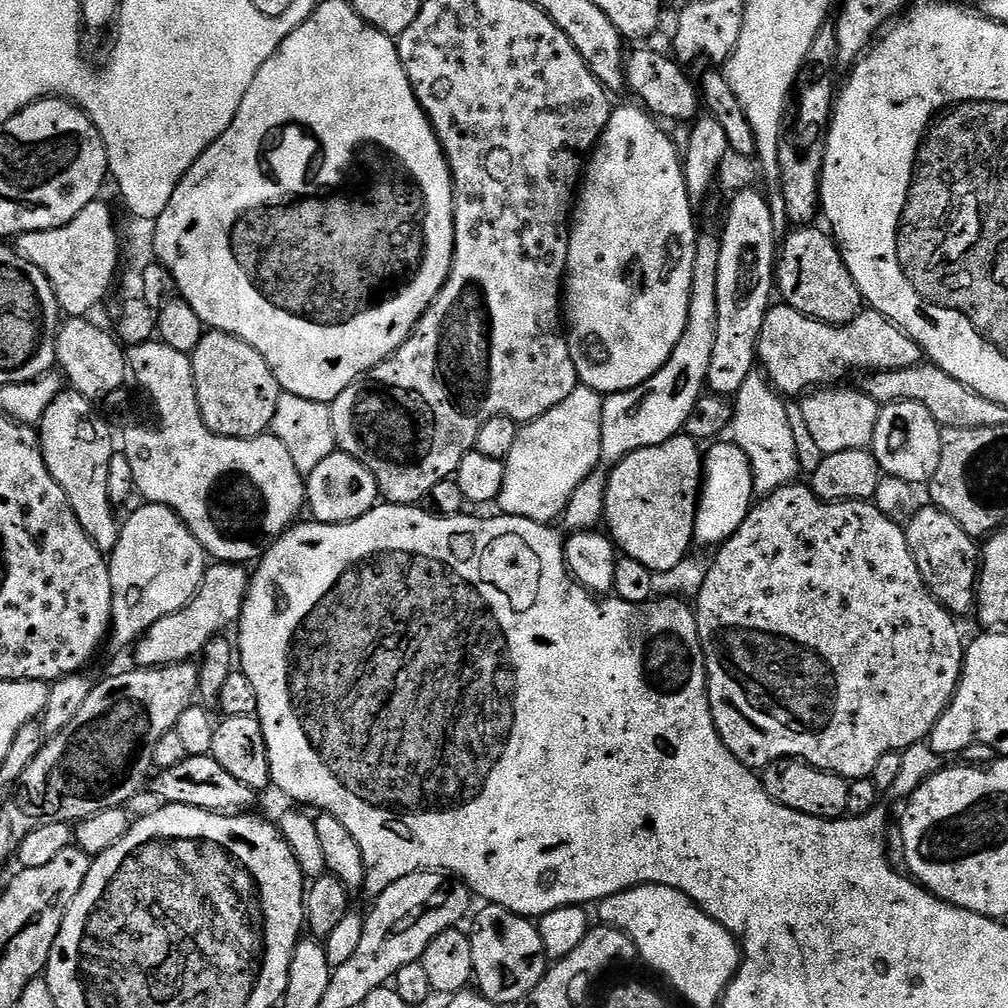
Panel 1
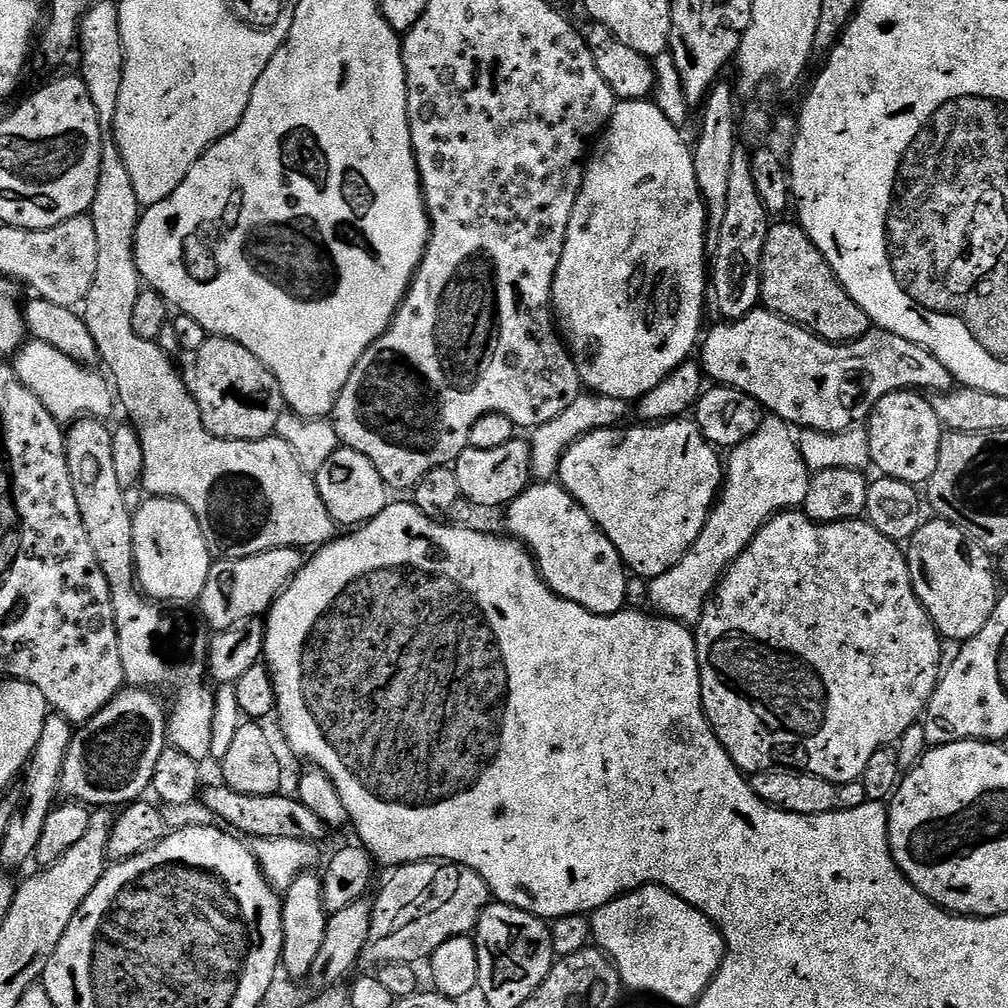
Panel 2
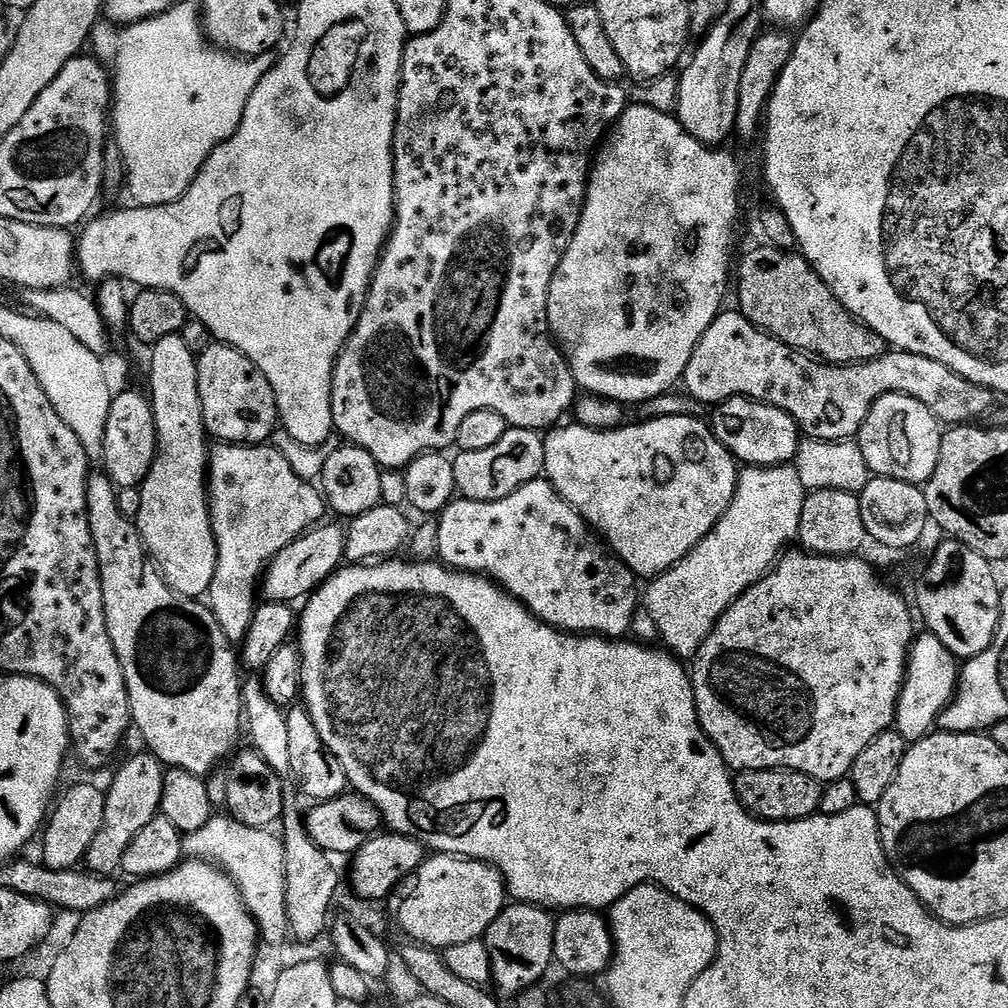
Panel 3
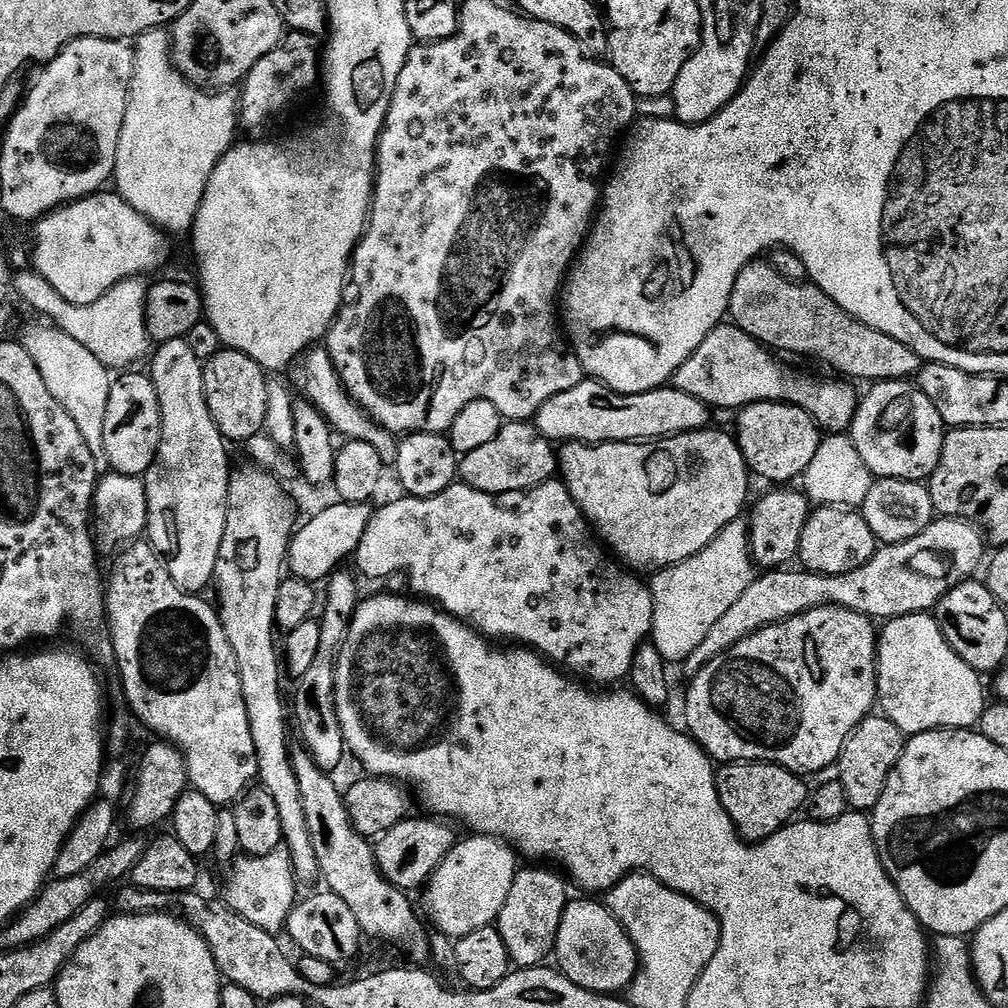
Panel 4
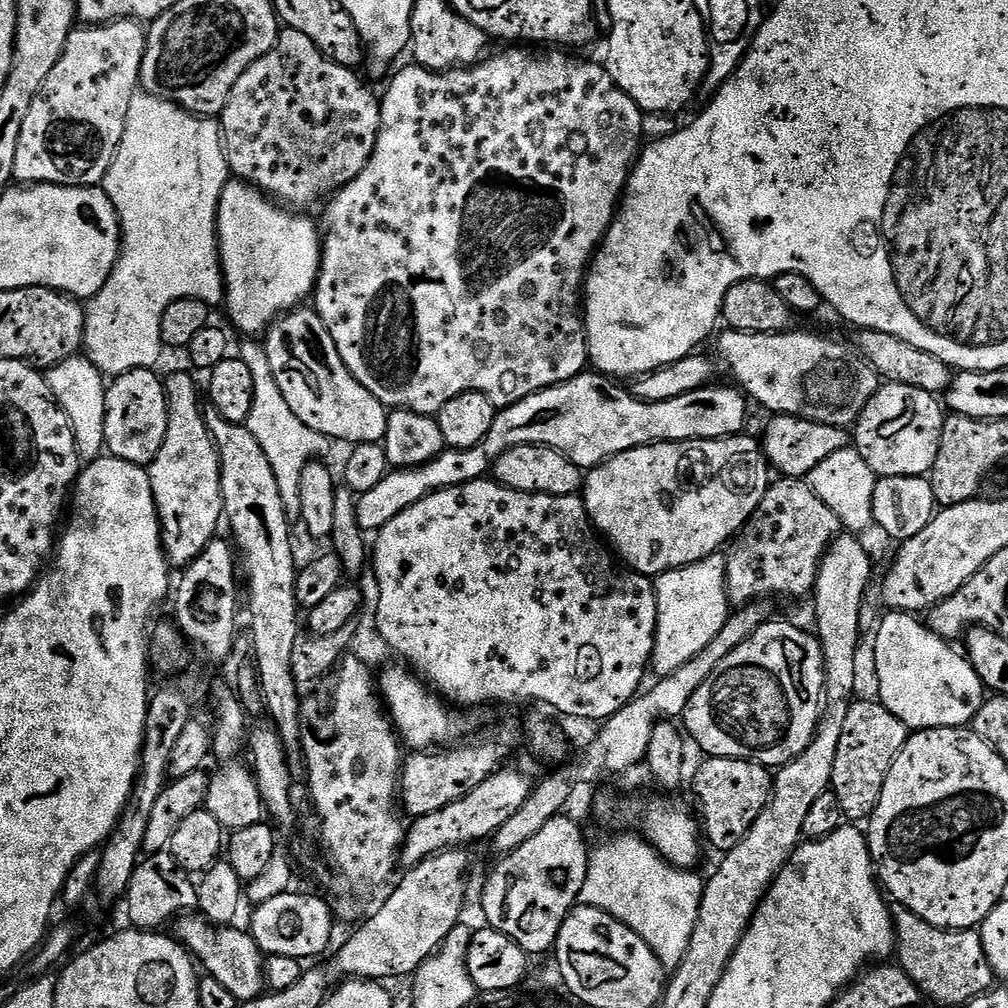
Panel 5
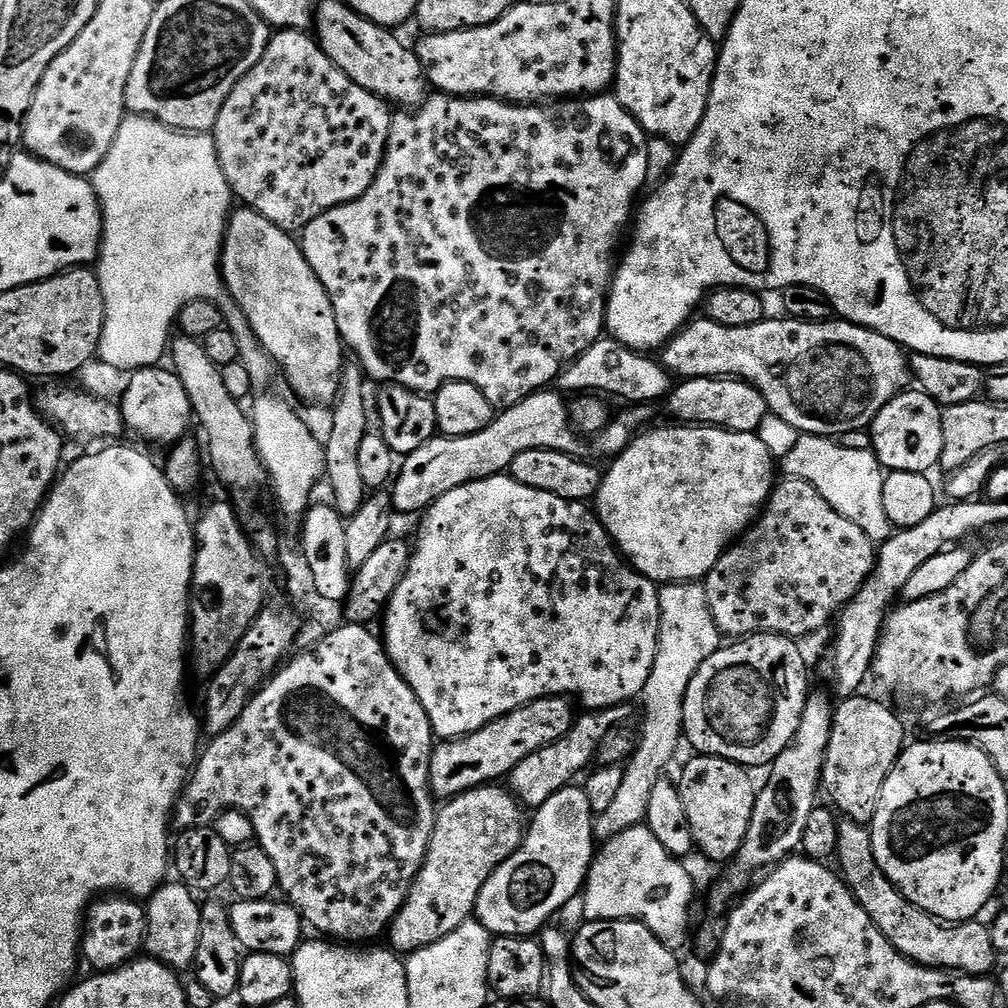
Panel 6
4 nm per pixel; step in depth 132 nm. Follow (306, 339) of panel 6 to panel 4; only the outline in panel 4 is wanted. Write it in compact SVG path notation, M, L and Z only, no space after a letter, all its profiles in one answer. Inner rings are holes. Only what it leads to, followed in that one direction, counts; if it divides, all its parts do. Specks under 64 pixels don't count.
M313 346L308 351L303 352L290 369L292 375L291 383L296 383L295 391L301 392L303 399L312 407L320 411L326 422L331 426L333 433L344 435L345 441L357 440L366 442L378 450L378 454L383 456L385 461L392 462L396 459L397 437L388 432L381 424L375 424L366 413L364 413L357 404L352 401L352 396L344 388L344 383L340 381L338 370L330 358L327 347Z

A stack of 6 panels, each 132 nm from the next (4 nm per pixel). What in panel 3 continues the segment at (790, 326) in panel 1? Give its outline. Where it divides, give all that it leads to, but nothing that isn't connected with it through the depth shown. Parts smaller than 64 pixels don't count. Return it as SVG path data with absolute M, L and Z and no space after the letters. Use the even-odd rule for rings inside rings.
M738 310L721 311L716 320L706 330L706 334L702 334L702 338L698 342L698 346L690 354L690 362L684 371L684 378L682 381L683 387L688 387L688 392L696 400L701 400L707 406L715 406L721 404L724 400L729 400L735 396L748 396L752 400L761 400L763 404L772 404L775 408L780 408L786 414L790 414L796 419L796 424L800 427L801 433L805 437L813 440L850 440L859 433L860 427L866 422L866 414L870 414L870 410L874 406L874 402L878 402L878 398L882 398L886 394L902 394L914 398L918 402L922 402L922 406L926 406L926 410L930 410L930 414L934 414L936 419L944 426L968 426L976 420L979 416L987 417L993 411L994 393L991 388L970 382L966 378L962 378L962 374L958 374L954 370L950 370L950 366L942 366L942 362L934 362L934 358L926 358L922 354L910 354L909 352L902 352L899 350L886 350L878 358L874 358L870 362L862 362L861 364L825 364L811 356L807 352L798 352L796 349L786 346L780 340L775 340L769 332L764 332L760 328L756 328L750 323L744 315Z

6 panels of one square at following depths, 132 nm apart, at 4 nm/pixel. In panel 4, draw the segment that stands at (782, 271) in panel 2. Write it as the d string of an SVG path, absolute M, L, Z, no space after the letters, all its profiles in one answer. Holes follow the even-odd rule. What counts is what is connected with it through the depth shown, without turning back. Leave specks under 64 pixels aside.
M760 258L738 274L730 294L728 316L731 323L765 348L821 360L836 371L833 373L852 382L911 381L922 367L920 355L910 350L906 342L898 342L898 338L858 322L815 284L790 282L790 278L782 278L782 274L774 270L772 263Z

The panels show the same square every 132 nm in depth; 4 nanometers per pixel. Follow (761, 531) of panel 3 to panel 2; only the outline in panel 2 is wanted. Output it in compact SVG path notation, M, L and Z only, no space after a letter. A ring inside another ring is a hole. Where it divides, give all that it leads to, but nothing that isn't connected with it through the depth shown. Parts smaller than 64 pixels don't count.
M765 415L758 430L754 430L754 434L746 438L746 442L742 442L727 453L726 475L722 481L719 497L712 505L712 513L706 518L706 526L702 526L702 534L694 538L694 546L686 550L683 558L669 572L658 574L658 578L648 581L648 604L656 607L653 609L669 620L695 626L702 618L704 603L716 591L725 570L736 561L738 554L742 554L742 550L746 550L746 546L750 546L754 534L758 534L758 530L762 530L762 526L780 512L803 509L806 490L810 490L812 477L813 473L809 472L802 458L800 441L793 425L787 424L781 416Z

